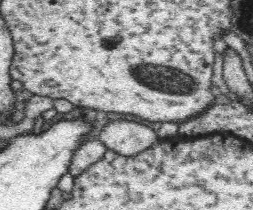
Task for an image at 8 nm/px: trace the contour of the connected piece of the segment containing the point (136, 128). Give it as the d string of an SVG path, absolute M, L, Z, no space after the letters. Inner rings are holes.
M108 120L98 132L106 148L114 150L123 156L134 156L146 150L152 142L159 139L158 131L143 123L127 120Z

